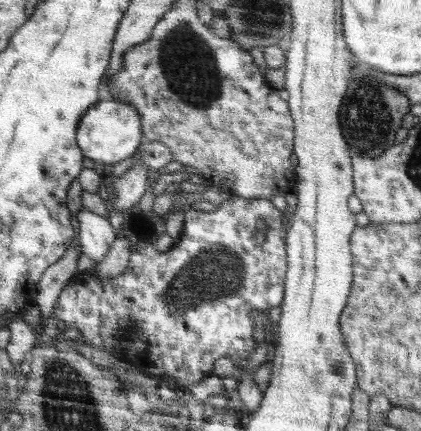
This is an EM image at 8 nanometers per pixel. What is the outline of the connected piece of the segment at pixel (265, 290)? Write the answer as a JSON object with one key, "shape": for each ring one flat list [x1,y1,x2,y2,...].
{"shape":[[235,196,215,206,213,212,190,209,185,222,179,242,169,251,157,252,153,245,140,244,132,250,125,272,115,278,101,280,94,272,77,273,59,293,53,313,79,330,81,343,119,356,137,366,142,375,193,386,211,374,218,359,229,357,242,365,255,351,253,308,273,308,283,300,288,259,283,234,287,228,270,200]]}

